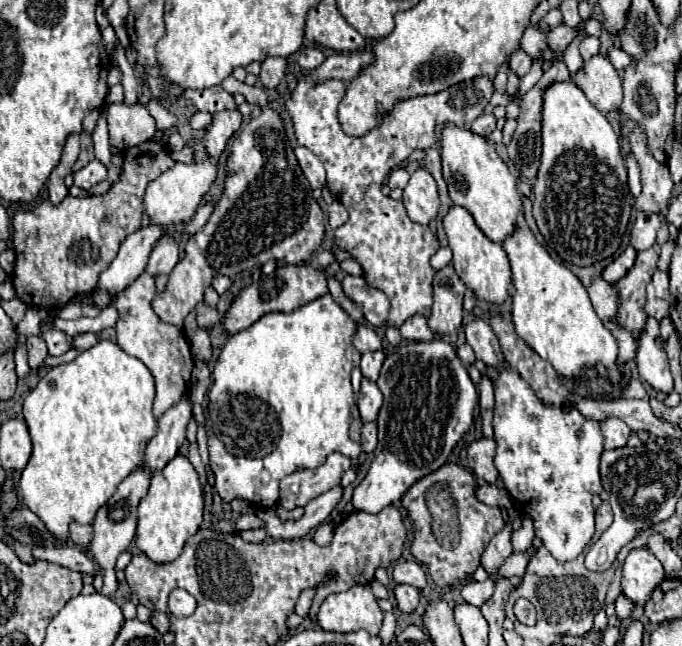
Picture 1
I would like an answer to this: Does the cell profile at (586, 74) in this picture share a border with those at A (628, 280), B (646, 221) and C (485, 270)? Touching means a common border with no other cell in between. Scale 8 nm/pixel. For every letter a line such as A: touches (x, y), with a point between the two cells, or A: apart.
A: apart
B: apart
C: apart

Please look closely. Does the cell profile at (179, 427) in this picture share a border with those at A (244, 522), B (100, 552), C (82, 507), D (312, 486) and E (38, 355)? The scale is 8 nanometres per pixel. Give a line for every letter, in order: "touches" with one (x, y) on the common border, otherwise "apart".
A: apart
B: touches (145, 470)
C: touches (147, 443)
D: apart
E: apart

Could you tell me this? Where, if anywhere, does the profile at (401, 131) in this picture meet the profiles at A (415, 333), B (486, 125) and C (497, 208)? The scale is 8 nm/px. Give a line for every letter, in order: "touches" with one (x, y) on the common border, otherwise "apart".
A: touches (412, 316)
B: touches (475, 119)
C: touches (448, 124)

